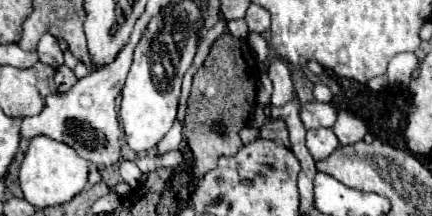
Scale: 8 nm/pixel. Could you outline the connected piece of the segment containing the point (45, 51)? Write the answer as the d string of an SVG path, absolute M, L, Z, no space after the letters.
M44 35L38 43L38 57L42 63L50 65L50 67L60 67L64 63L64 57L62 57L62 51L58 47L58 39L52 37L52 35Z

